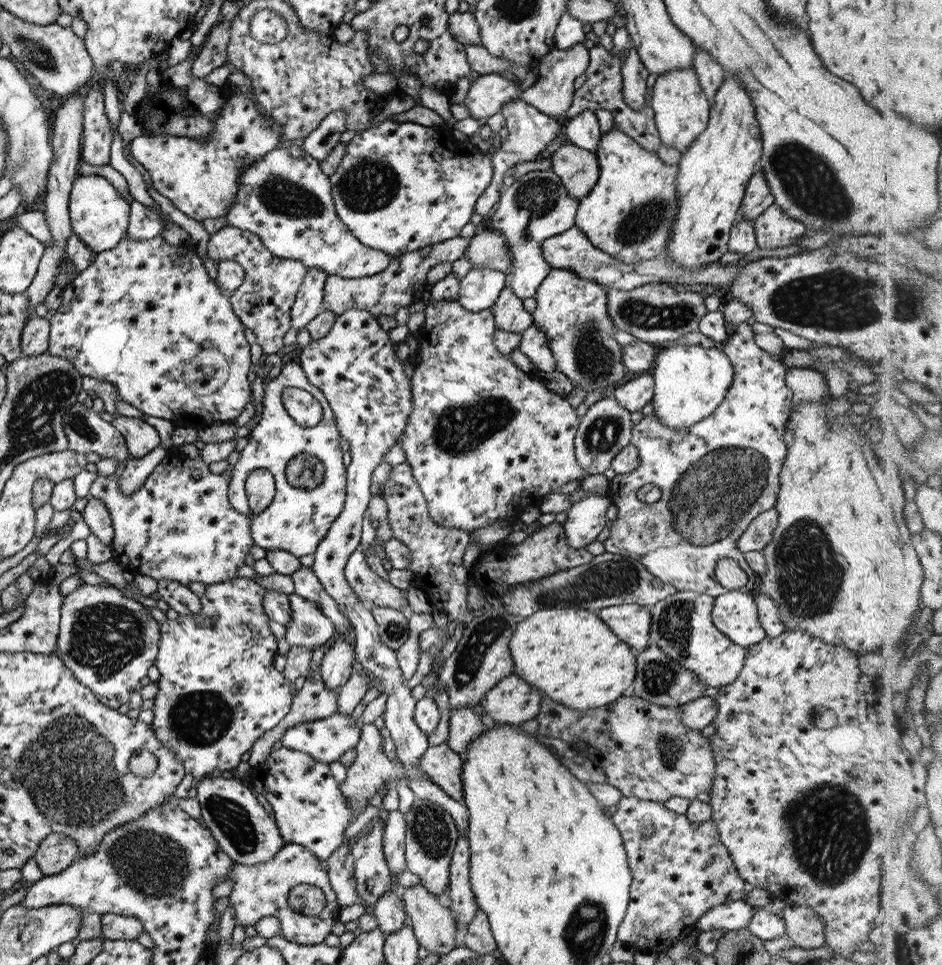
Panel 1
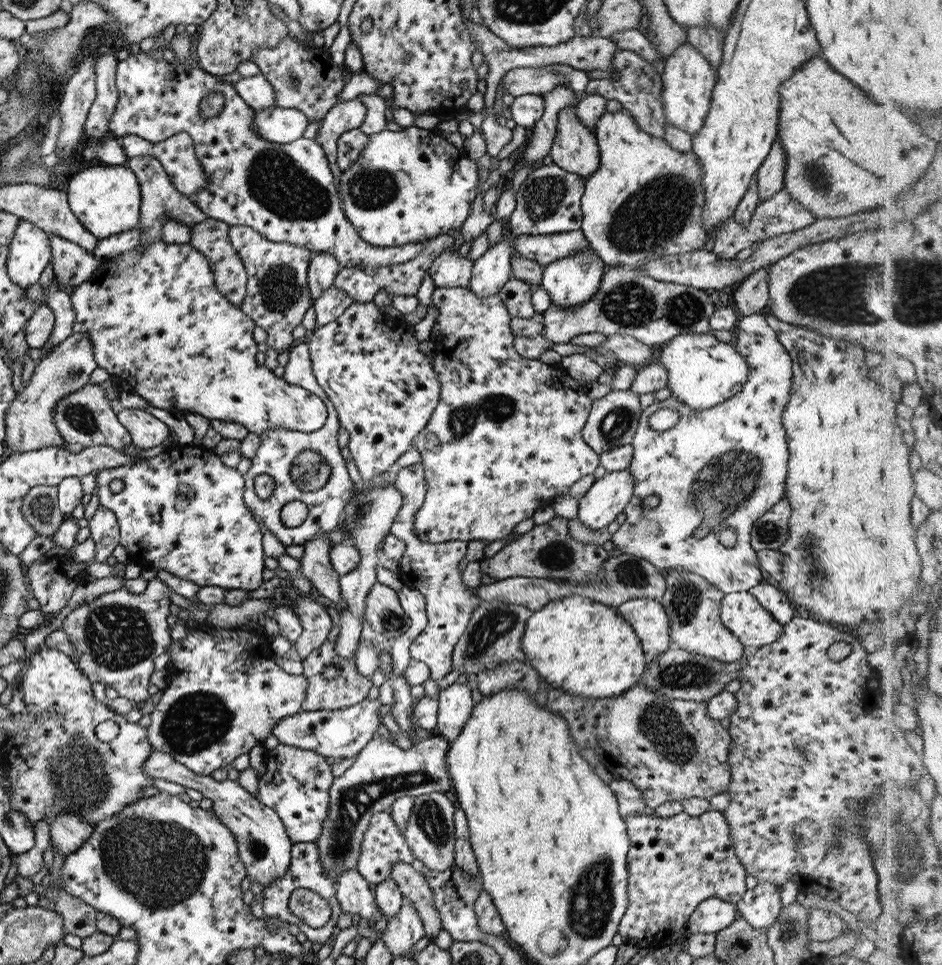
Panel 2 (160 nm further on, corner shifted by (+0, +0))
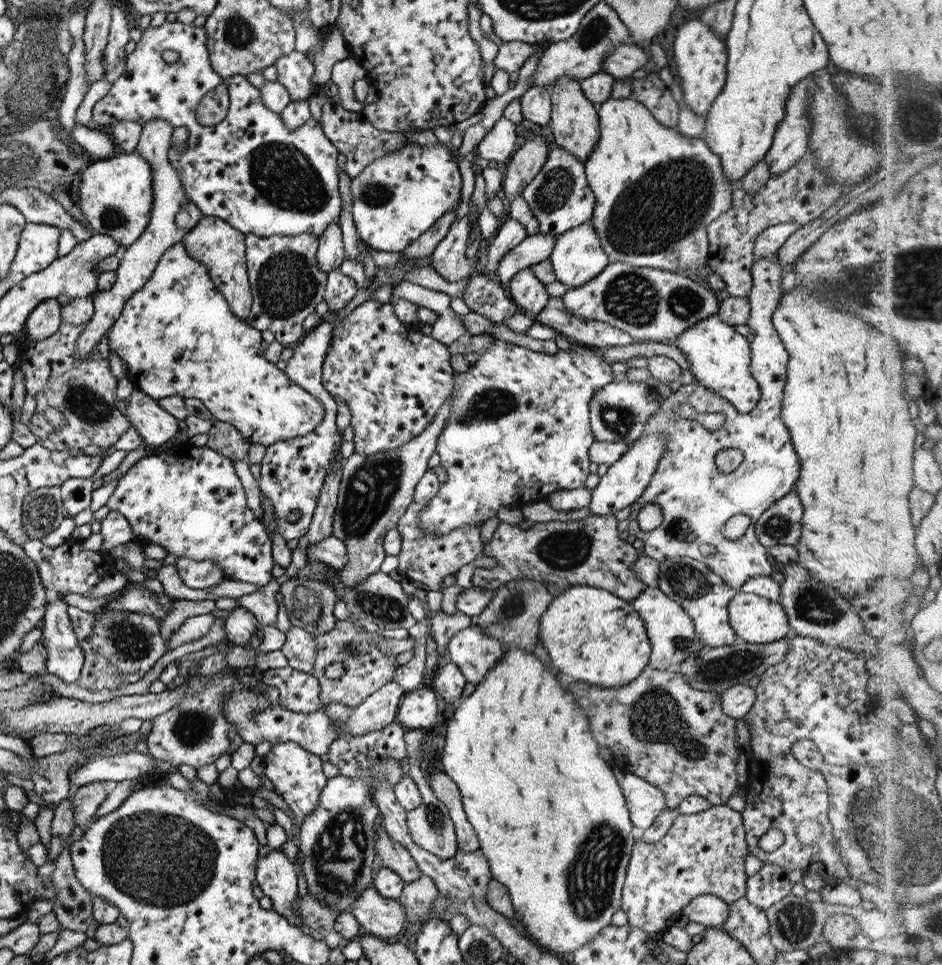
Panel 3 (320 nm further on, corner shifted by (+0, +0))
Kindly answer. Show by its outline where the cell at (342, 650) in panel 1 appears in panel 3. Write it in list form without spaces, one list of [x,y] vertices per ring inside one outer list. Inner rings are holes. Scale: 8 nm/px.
[[[448,395],[419,436],[394,449],[374,452],[369,456],[353,452],[344,459],[332,522],[332,535],[343,542],[347,555],[347,562],[336,571],[340,589],[352,588],[367,575],[379,571],[379,564],[385,556],[383,536],[396,526],[407,505],[411,504],[414,486],[428,469],[427,459],[434,453],[437,435],[448,420],[450,410]]]

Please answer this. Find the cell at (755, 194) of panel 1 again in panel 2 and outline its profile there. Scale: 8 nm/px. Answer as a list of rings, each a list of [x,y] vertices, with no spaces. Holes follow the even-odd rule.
[[[774,141],[767,157],[754,176],[755,184],[757,184],[757,196],[759,196],[758,202],[781,190],[783,171],[785,171],[785,154],[783,154],[779,141]]]

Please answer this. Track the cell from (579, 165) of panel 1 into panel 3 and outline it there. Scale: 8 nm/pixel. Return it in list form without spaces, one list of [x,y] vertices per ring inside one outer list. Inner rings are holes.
[[[568,76],[559,77],[550,86],[550,119],[549,126],[553,134],[553,142],[559,148],[567,150],[575,160],[584,163],[597,144],[598,118],[594,104],[587,100],[581,90],[579,80]]]

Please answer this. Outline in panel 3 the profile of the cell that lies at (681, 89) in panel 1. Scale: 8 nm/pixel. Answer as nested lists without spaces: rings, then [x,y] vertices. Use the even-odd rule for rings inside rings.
[[[698,18],[679,25],[672,42],[675,76],[681,79],[683,100],[687,108],[703,116],[709,112],[713,99],[725,82],[727,51],[724,41],[725,38],[722,39]]]

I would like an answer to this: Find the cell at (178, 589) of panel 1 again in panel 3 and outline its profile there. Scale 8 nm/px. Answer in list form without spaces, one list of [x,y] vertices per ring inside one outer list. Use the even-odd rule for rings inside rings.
[[[179,557],[173,563],[178,577],[189,588],[201,590],[217,586],[225,580],[222,568],[212,560],[191,560]]]

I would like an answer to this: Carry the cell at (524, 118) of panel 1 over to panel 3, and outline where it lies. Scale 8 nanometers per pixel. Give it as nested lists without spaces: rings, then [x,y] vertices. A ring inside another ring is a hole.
[[[533,85],[519,98],[522,118],[533,124],[546,124],[550,119],[550,89]]]

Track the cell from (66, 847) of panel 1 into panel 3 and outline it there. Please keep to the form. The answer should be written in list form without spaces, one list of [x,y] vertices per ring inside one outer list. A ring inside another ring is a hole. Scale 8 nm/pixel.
[[[103,781],[74,788],[71,794],[74,826],[83,827],[84,823],[91,822],[90,818],[106,796]]]

